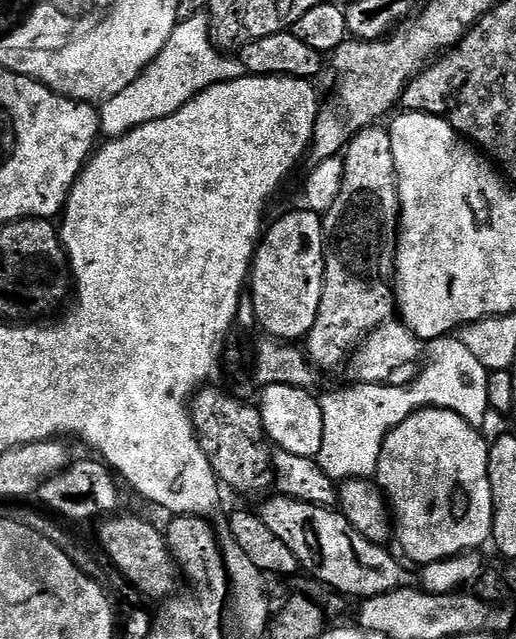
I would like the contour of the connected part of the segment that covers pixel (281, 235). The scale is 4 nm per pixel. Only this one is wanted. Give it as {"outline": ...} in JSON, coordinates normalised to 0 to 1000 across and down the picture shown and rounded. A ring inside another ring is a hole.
{"outline":[[[599,329],[583,330],[562,332],[514,358],[481,433],[481,459],[494,474],[498,512],[539,535],[583,534],[609,515],[620,485],[628,441],[624,338]]]}

